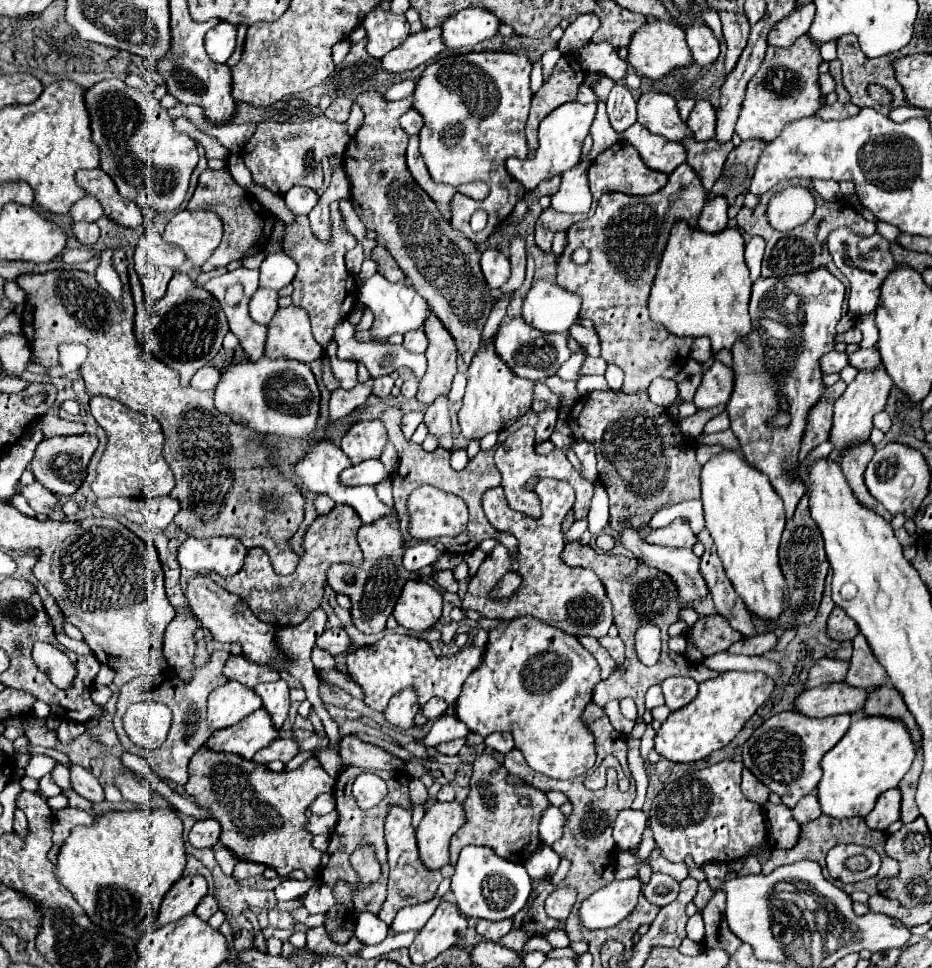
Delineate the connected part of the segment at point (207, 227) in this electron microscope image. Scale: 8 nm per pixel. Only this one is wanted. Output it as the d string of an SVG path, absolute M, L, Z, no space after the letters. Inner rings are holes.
M182 210L166 224L164 240L180 246L194 266L202 266L222 240L222 220L210 210Z

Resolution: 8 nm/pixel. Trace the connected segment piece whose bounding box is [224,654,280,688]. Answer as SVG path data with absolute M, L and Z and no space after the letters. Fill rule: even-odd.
M244 654L230 656L228 658L228 662L224 666L224 676L228 676L230 680L242 682L248 688L256 688L262 682L274 682L274 680L280 678L278 670L268 668L268 666L260 666L260 664L254 664Z

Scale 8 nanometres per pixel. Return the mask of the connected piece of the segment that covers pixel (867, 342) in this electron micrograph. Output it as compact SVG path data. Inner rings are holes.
M871 312L858 319L856 327L860 329L863 335L862 341L859 343L861 348L870 348L876 345L879 338L879 332L875 326L875 312Z

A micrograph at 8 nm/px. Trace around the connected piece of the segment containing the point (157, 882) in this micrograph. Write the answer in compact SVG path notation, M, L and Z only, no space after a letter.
M158 808L156 812L150 812L150 810L126 810L126 812L112 810L112 812L98 814L94 818L92 826L78 826L78 828L72 830L72 834L66 838L66 842L60 848L58 862L56 862L56 876L58 876L58 882L72 892L72 896L78 900L78 904L84 908L84 912L90 916L90 920L94 924L98 924L104 930L112 930L112 932L118 932L118 934L130 936L138 928L138 924L148 916L148 912L152 916L158 916L160 902L164 900L164 894L170 890L170 886L178 878L182 878L184 868L186 868L186 846L184 846L184 840L182 840L182 820L180 820L180 816L178 816L178 812L174 808Z

